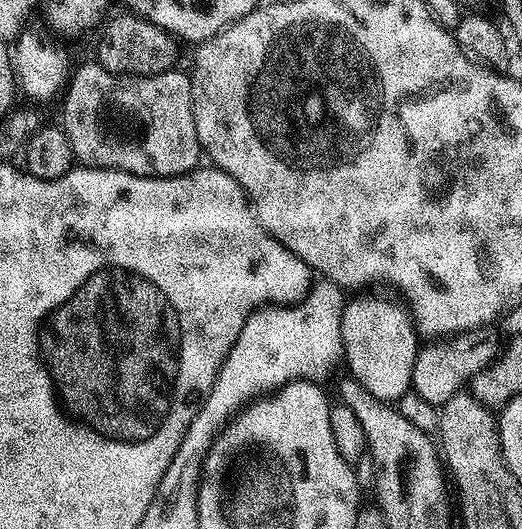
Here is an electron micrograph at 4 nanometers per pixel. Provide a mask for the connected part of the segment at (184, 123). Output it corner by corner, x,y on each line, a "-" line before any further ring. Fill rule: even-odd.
98,61
87,62
70,75
63,100
61,128
67,134
76,163
96,170
124,170
142,178
172,178
200,165
201,151
191,107
191,80
179,68
164,74
132,76
109,72

